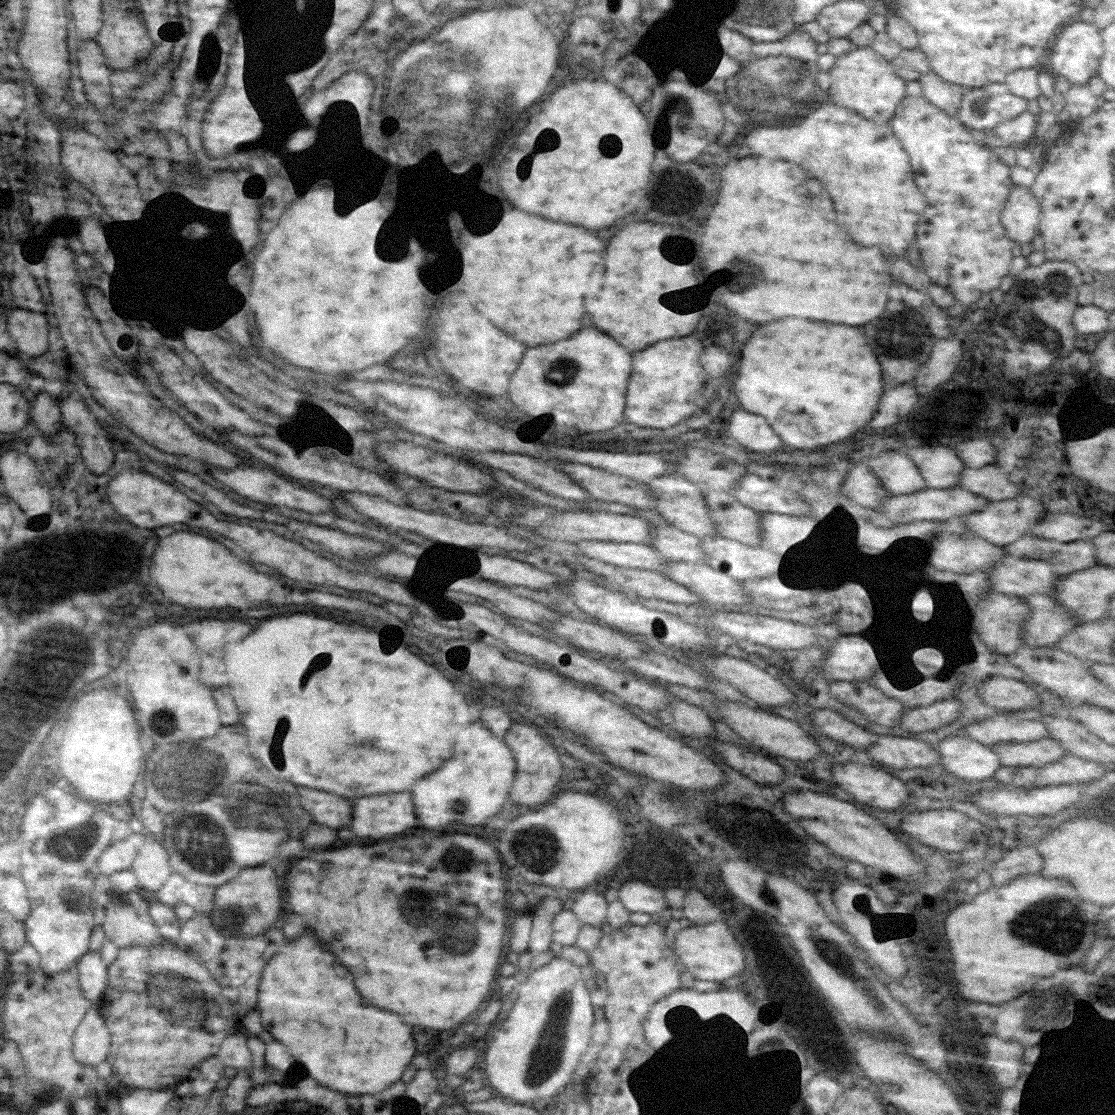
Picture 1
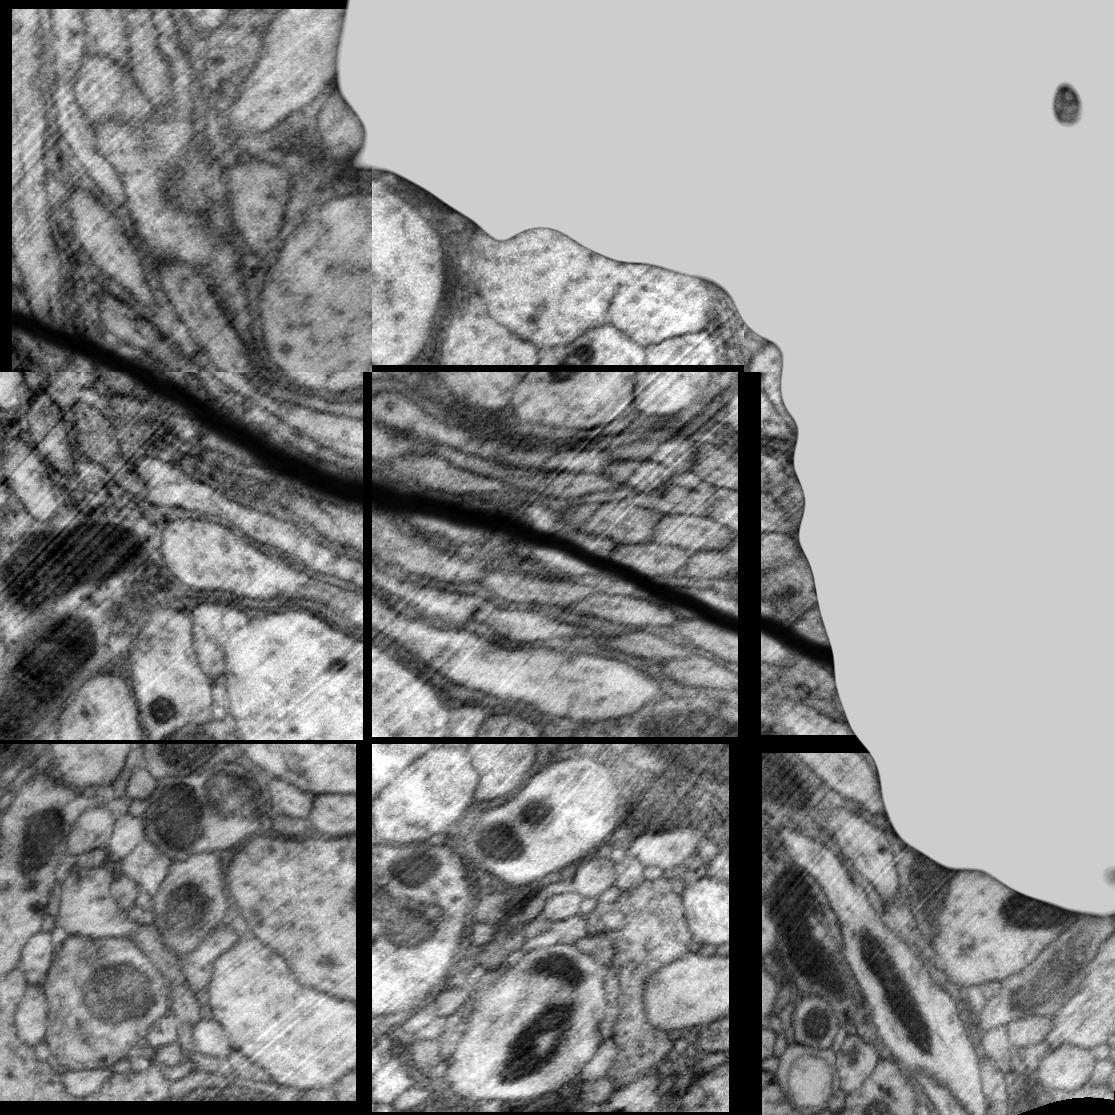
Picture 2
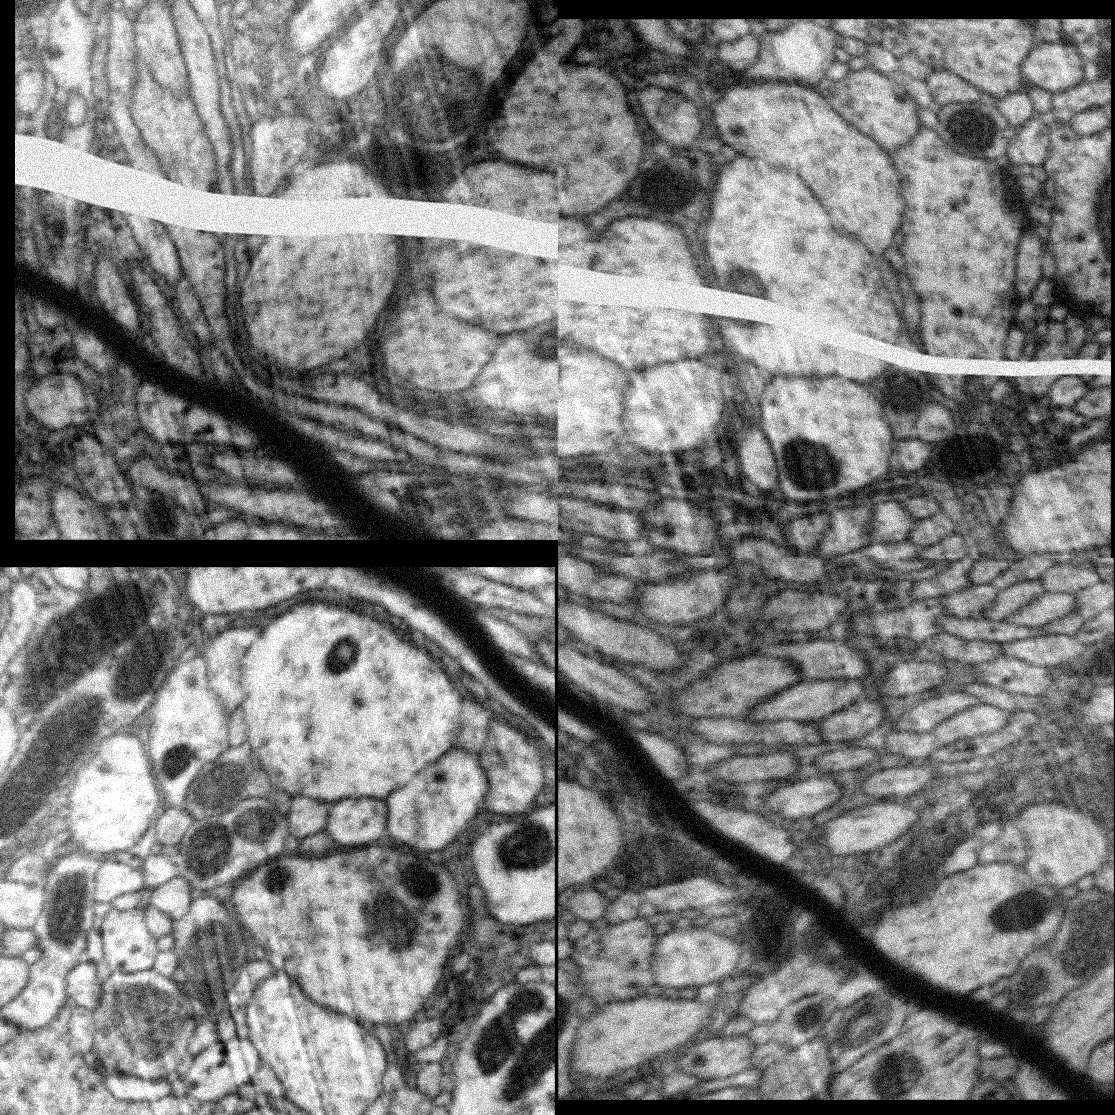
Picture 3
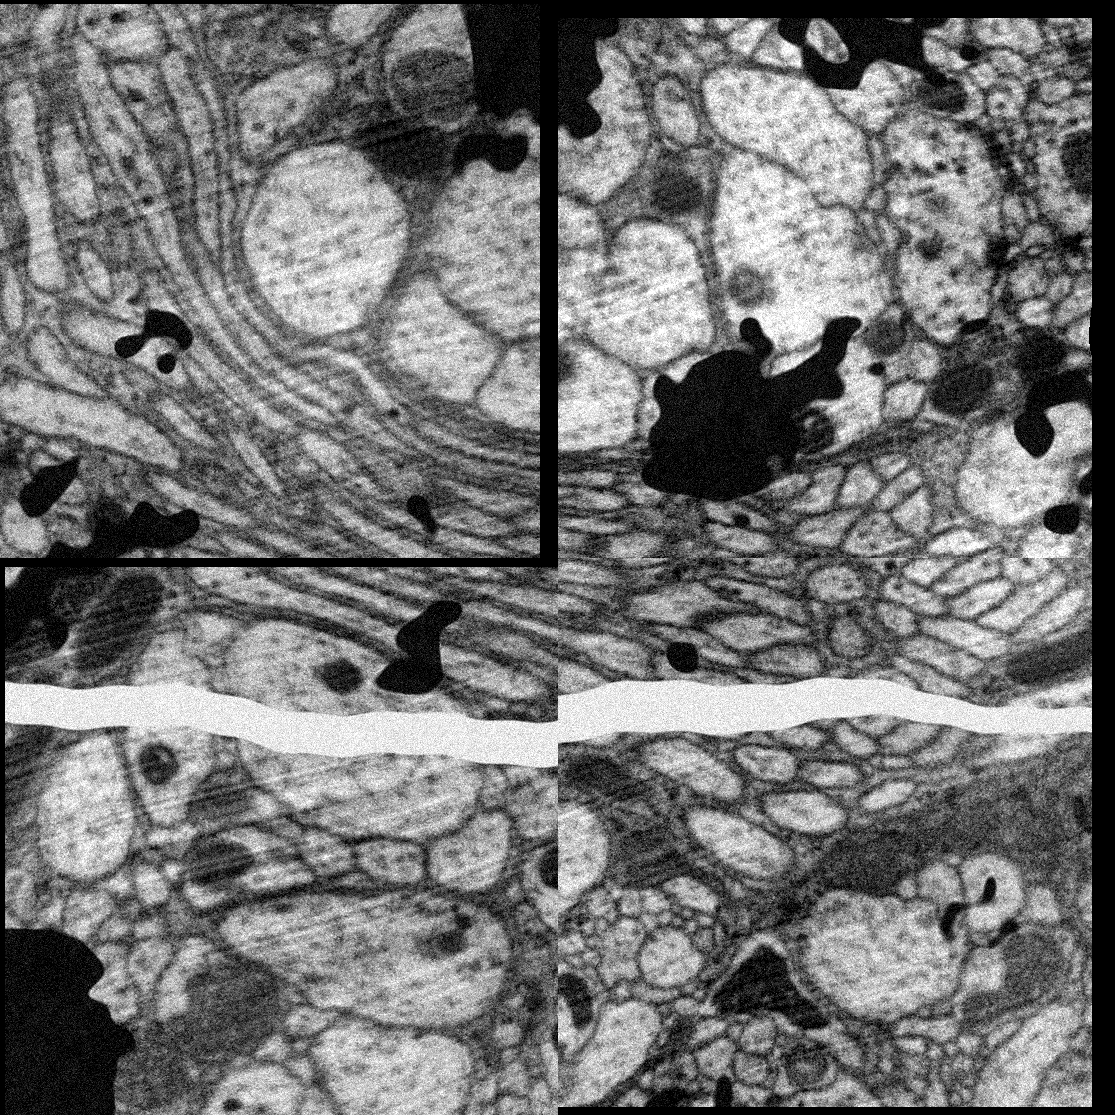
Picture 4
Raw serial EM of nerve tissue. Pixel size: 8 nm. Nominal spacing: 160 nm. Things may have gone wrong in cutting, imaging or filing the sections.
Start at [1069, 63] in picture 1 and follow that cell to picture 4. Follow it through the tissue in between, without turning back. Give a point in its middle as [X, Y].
[997, 29]

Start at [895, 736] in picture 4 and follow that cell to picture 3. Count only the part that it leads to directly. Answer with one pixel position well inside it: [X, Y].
[979, 719]

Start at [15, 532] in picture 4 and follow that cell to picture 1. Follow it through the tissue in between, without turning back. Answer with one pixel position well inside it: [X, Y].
[24, 483]

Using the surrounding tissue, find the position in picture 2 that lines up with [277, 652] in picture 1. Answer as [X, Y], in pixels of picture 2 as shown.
[274, 648]

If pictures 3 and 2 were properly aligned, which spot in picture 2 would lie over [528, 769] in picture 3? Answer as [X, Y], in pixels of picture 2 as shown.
[509, 749]

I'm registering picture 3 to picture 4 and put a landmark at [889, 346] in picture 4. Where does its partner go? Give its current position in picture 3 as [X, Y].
[899, 402]

